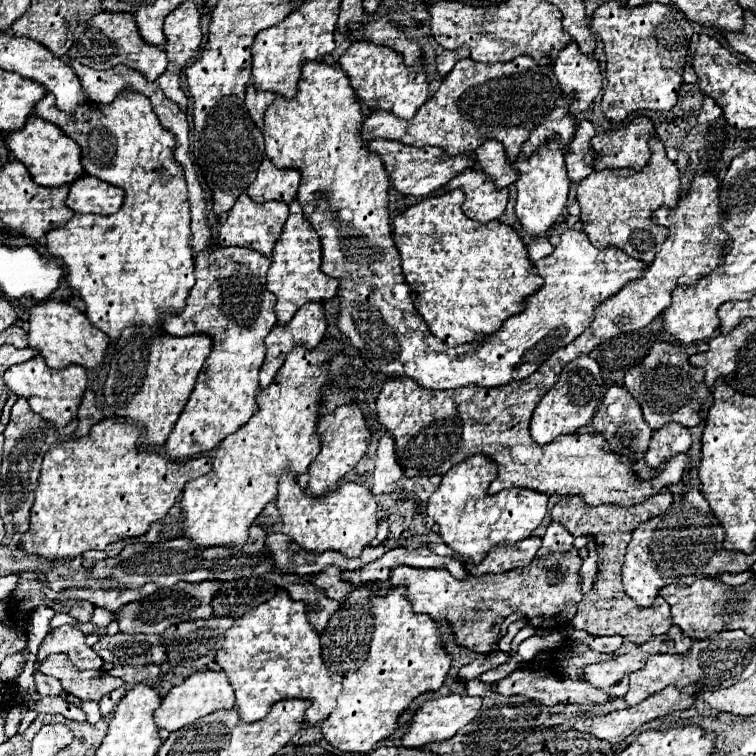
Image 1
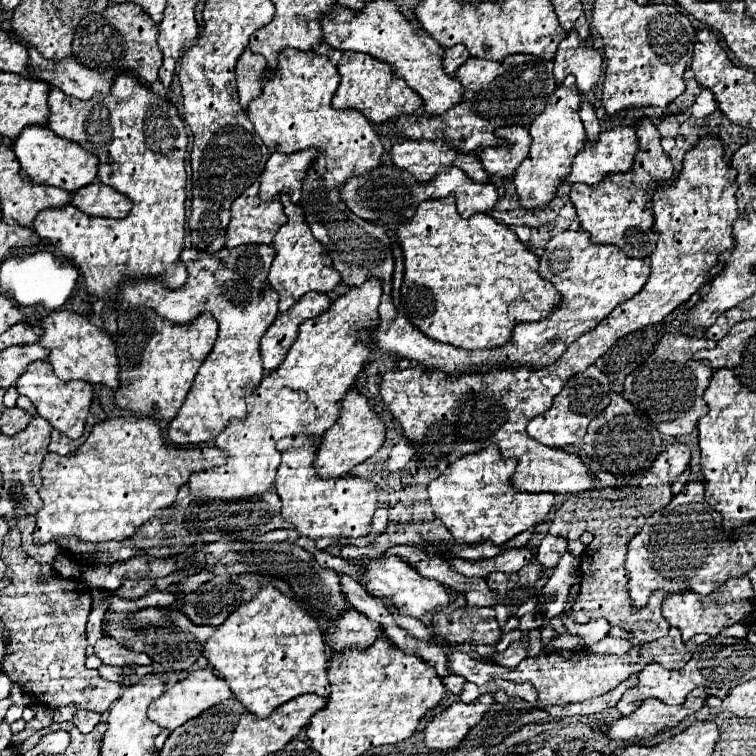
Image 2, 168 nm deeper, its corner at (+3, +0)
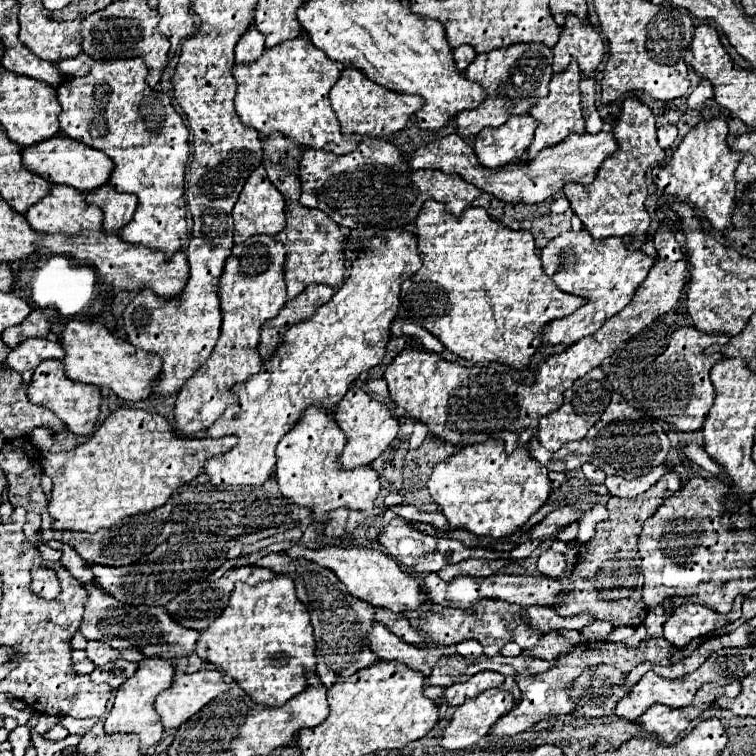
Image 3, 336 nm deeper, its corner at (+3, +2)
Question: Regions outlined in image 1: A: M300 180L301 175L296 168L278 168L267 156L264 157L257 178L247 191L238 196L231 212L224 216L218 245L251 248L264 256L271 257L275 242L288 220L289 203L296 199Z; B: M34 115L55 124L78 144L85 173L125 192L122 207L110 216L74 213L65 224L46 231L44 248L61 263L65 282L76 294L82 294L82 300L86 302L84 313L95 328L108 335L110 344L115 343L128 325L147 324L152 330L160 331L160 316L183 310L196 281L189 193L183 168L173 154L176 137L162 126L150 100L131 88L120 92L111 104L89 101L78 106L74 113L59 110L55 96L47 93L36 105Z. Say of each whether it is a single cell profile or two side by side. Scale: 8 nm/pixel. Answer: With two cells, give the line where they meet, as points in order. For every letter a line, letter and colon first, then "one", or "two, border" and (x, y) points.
A: two, border (247, 191), (247, 195), (258, 202), (280, 200), (288, 203)
B: one

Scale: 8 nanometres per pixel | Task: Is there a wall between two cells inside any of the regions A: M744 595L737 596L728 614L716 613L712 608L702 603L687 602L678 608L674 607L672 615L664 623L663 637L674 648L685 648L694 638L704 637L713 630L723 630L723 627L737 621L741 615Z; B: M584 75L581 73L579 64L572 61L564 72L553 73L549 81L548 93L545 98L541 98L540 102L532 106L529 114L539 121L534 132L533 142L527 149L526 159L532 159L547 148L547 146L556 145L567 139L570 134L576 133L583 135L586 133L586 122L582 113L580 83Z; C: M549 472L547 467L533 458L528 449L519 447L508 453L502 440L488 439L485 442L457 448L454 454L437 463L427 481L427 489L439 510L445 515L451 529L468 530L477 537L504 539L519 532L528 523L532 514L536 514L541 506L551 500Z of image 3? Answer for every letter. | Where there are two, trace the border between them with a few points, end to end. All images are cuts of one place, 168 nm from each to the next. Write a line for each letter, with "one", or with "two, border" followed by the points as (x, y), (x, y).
A: one
B: one
C: one

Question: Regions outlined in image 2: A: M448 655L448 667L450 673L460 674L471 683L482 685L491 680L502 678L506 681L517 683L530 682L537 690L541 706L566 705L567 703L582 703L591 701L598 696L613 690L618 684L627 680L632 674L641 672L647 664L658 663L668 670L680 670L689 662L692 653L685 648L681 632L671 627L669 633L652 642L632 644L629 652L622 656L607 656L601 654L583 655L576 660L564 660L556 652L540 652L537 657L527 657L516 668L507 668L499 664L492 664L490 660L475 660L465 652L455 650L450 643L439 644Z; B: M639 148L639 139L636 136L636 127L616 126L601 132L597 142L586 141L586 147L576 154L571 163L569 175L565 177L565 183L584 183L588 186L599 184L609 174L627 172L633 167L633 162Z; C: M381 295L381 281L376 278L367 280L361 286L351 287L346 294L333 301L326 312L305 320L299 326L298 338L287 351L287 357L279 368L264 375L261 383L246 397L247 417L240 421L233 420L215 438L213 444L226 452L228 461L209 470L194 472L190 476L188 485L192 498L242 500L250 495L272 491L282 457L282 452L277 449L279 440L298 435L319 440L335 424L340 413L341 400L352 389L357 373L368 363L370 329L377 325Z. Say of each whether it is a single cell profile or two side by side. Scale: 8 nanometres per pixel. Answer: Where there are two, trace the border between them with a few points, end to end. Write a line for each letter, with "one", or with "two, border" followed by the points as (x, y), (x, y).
A: one
B: one
C: one

